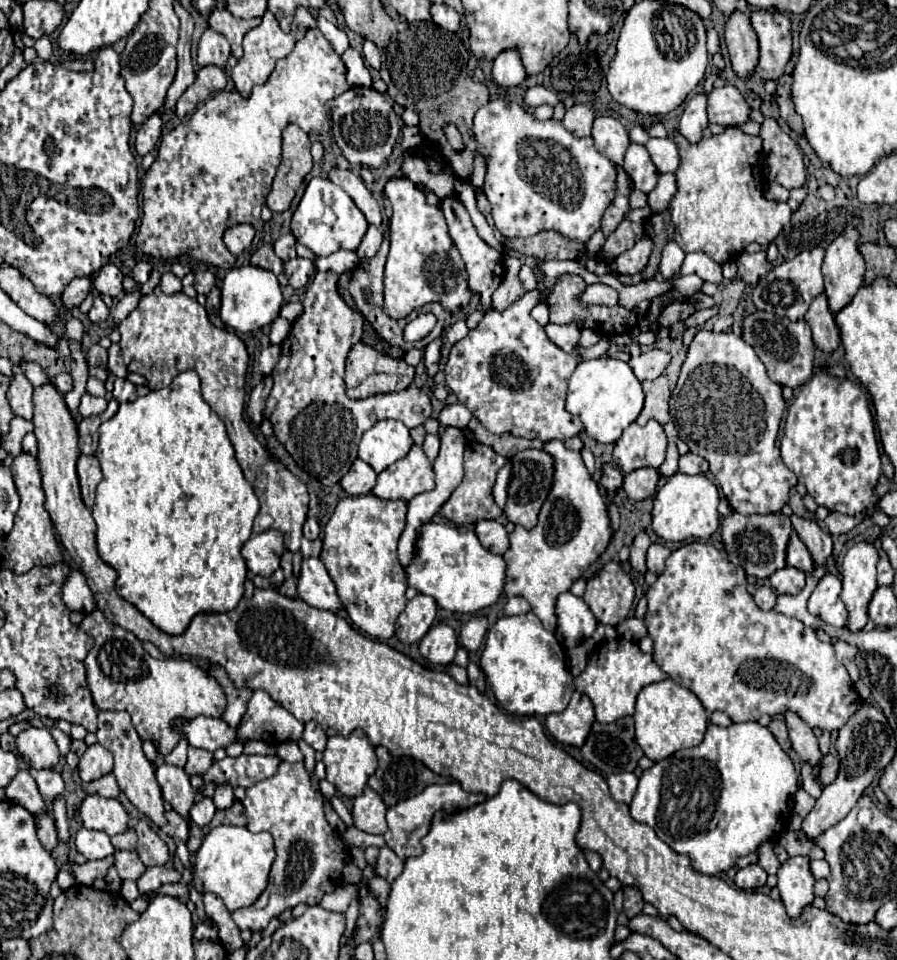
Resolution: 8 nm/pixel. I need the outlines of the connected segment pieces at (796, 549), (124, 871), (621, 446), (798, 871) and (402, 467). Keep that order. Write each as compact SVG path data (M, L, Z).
M793 533L789 537L789 547L787 547L787 557L785 557L787 565L795 567L795 569L801 569L805 573L811 573L813 569L813 559L807 551L807 547L801 543L801 539L797 537L797 533Z
M117 851L115 853L115 865L121 879L133 879L137 881L145 873L145 865L137 857L135 851Z
M651 419L645 427L631 423L623 431L623 437L615 443L613 461L623 473L641 467L657 469L665 461L665 449L667 437L655 419Z
M797 855L781 863L777 871L777 887L781 891L781 901L785 903L791 917L801 915L803 907L815 899L813 883L815 879L809 871L809 857Z
M413 445L403 459L395 461L393 465L379 473L373 493L381 499L411 501L415 495L431 491L433 487L435 487L433 463L427 459L425 451L419 445Z

